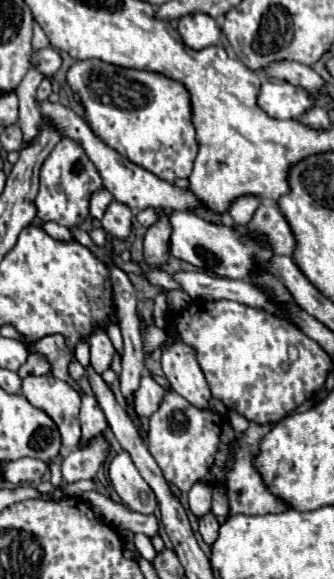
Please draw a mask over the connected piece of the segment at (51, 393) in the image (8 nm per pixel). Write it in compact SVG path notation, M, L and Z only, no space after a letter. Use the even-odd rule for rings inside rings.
M52 374L26 376L22 380L22 394L32 406L44 410L56 422L61 436L60 454L66 458L80 442L80 394Z

